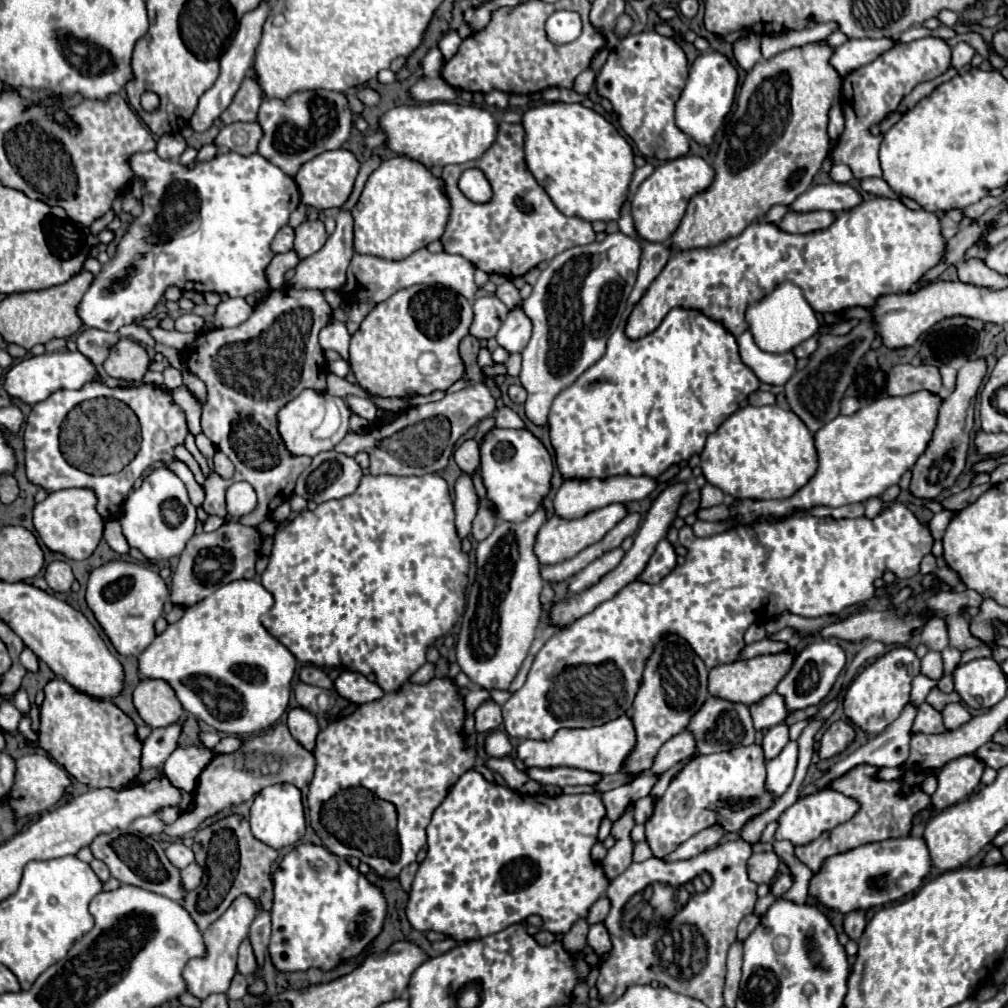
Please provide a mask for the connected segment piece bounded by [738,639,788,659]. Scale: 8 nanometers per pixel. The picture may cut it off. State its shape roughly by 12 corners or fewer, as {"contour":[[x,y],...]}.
{"contour":[[768,639],[746,645],[738,659],[752,659],[766,653],[778,653],[788,643]]}

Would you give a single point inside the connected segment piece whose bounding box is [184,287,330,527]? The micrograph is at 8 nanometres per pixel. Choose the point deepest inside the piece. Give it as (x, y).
(250, 371)

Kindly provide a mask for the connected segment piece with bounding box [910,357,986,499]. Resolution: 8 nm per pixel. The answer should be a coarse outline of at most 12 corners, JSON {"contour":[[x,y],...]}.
{"contour":[[968,359],[942,399],[910,491],[934,499],[966,467],[986,359]]}

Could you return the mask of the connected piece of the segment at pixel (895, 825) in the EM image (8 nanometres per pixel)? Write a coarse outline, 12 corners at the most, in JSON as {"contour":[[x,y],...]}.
{"contour":[[856,765],[828,785],[860,811],[796,857],[812,871],[834,853],[908,837],[930,795],[880,767]]}

